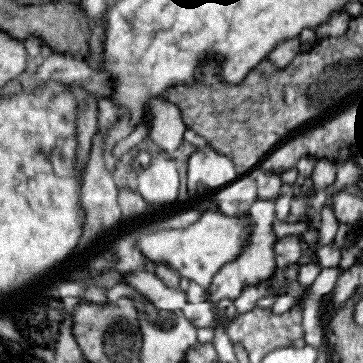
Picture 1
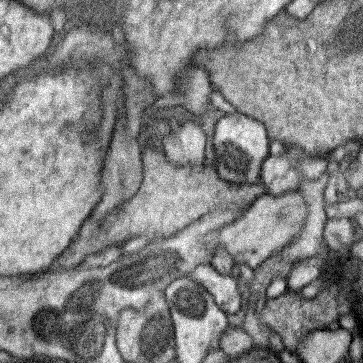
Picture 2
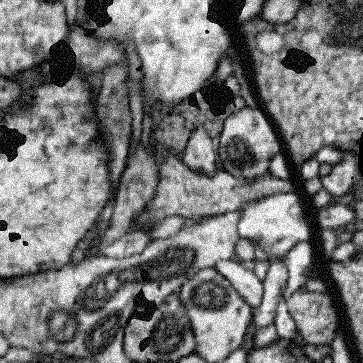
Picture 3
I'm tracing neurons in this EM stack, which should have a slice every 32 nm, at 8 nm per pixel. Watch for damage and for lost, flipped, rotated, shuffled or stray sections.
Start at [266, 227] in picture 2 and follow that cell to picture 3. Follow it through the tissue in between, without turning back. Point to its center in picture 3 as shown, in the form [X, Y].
[287, 219]

